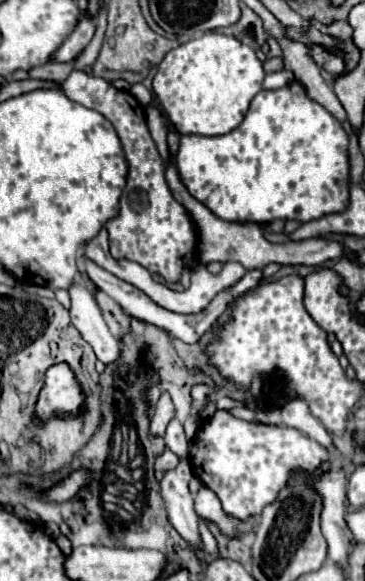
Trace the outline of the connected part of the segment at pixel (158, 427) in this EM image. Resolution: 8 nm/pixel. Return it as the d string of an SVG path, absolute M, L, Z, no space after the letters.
M163 391L161 397L159 397L159 401L157 401L157 411L155 411L155 415L153 415L151 423L149 423L149 433L151 435L163 435L167 423L173 417L175 417L175 405L173 405L169 393Z

